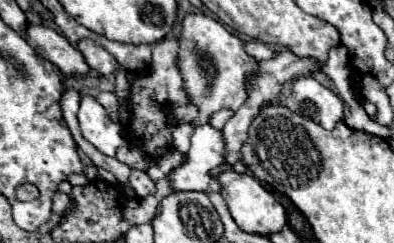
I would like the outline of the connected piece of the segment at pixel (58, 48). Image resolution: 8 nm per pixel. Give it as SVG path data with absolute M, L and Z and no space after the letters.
M29 24L25 30L25 40L49 62L53 62L63 74L67 76L83 76L91 68L85 64L85 58L81 52L77 52L75 46L69 44L69 40L61 34L57 34L53 28L47 26L33 26Z

